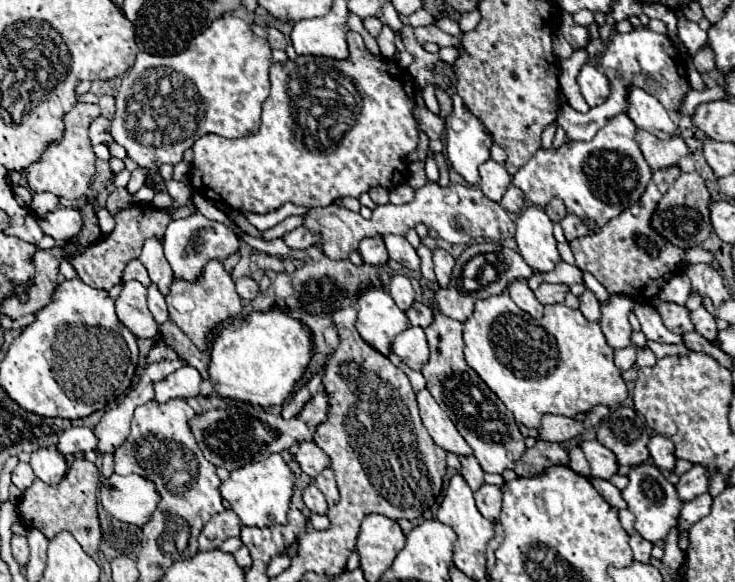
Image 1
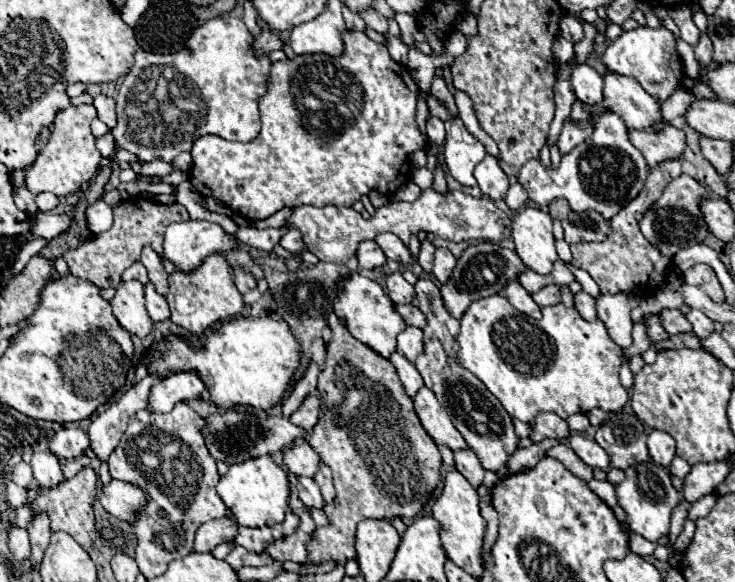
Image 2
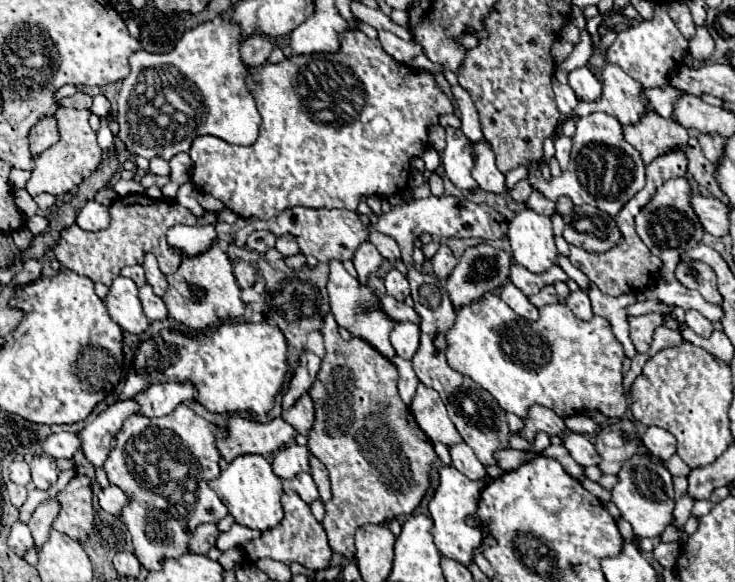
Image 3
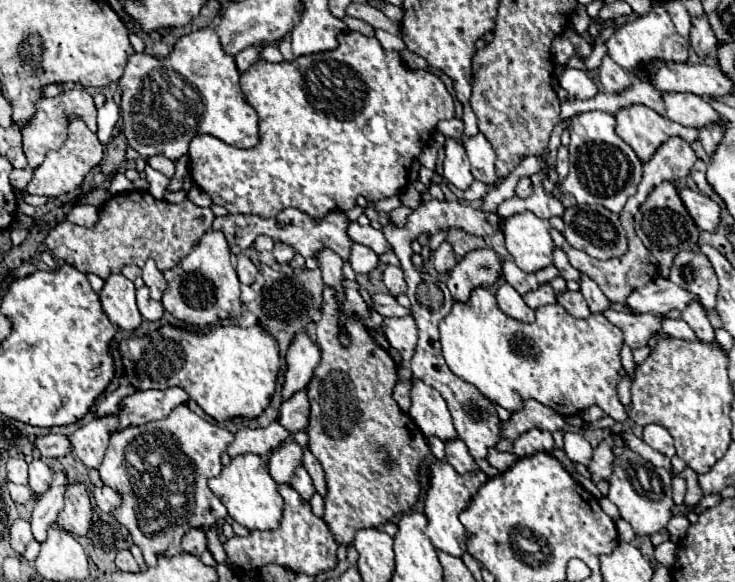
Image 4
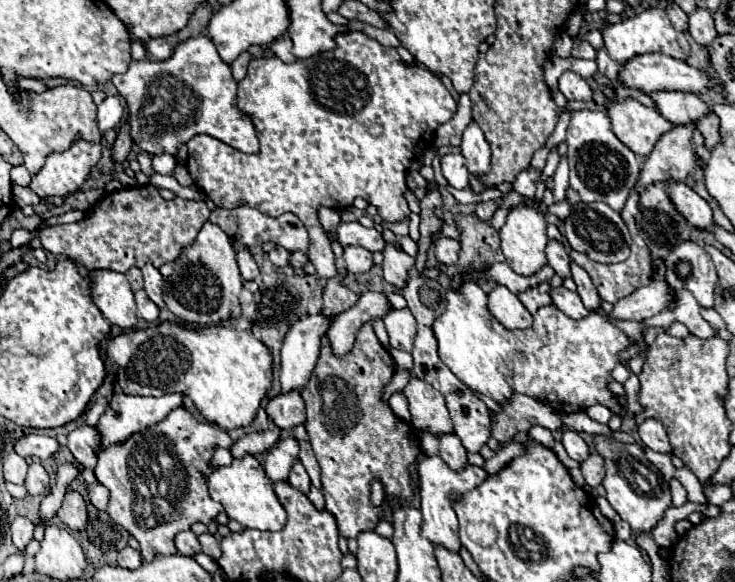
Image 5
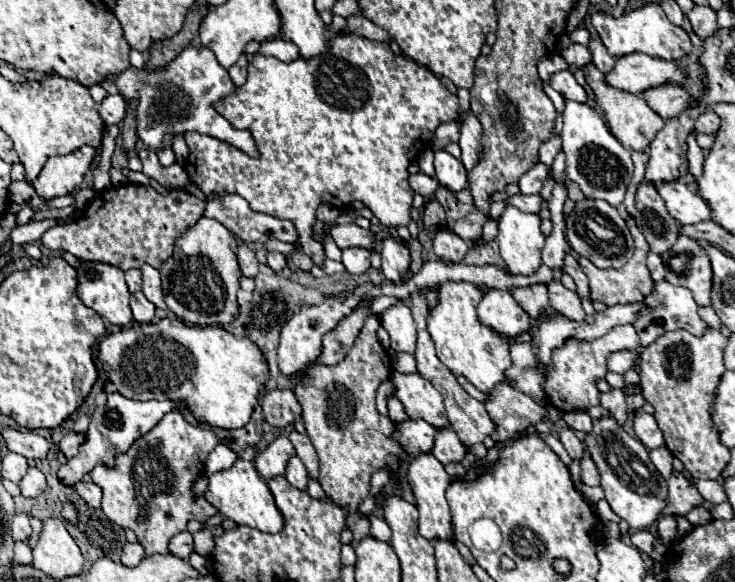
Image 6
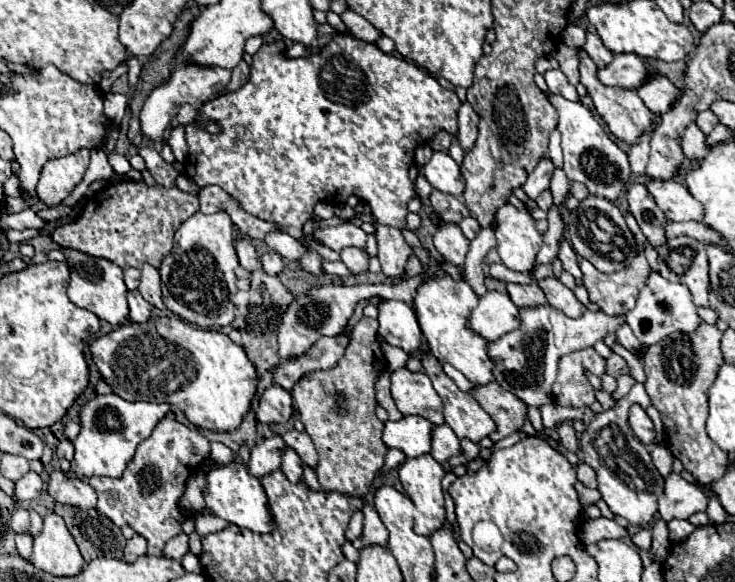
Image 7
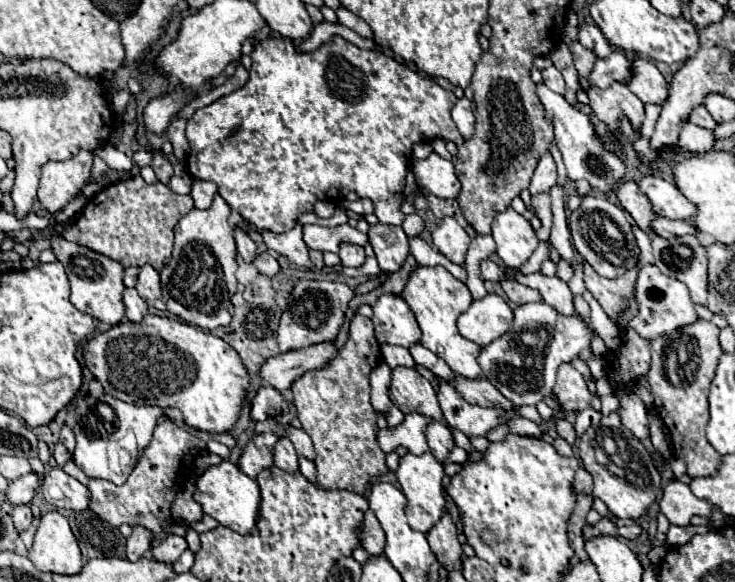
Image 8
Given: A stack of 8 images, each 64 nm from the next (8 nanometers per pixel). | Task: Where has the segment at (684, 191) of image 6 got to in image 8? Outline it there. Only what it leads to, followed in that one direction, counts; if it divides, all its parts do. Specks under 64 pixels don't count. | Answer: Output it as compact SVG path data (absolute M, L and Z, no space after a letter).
M644 176L638 186L648 196L658 216L672 220L690 220L696 216L696 206L676 188L674 182L662 180L658 176Z

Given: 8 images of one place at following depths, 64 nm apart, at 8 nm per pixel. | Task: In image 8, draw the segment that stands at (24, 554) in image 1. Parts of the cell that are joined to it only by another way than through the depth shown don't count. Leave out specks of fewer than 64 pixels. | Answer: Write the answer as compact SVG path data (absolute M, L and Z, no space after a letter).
M14 506L12 520L14 520L14 528L16 528L18 532L26 530L26 528L32 524L32 512L30 512L30 506Z

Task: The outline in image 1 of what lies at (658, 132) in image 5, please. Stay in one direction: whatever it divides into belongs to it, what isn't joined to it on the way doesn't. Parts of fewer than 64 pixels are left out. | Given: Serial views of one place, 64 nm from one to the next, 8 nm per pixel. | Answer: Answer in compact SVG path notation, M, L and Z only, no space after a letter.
M638 130L636 140L652 170L666 170L670 166L678 166L680 158L688 154L686 142L680 136L674 136L674 140L660 140L646 130Z

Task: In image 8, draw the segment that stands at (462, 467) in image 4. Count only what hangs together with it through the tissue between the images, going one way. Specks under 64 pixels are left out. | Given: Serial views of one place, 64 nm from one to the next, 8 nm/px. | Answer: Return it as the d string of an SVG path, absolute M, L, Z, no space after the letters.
M430 422L426 428L426 438L428 438L430 452L434 454L434 458L438 462L444 462L448 458L450 450L456 446L450 428L442 422Z

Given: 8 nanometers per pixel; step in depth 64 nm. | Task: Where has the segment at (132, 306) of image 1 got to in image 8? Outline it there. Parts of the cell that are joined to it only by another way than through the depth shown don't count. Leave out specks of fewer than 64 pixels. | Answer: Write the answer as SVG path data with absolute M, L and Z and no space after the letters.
M52 236L52 250L56 252L58 260L66 268L66 274L70 280L70 302L78 310L98 318L100 322L106 322L112 326L120 324L124 320L124 302L122 302L122 292L126 288L122 284L124 268L118 262L110 260L108 256L90 252L90 248L82 248L80 244L62 240L60 236Z

